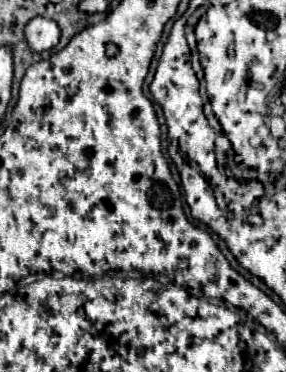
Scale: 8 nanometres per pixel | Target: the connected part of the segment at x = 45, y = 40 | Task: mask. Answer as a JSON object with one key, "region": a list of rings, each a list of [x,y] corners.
{"region":[[[36,16],[24,26],[24,38],[32,52],[52,50],[60,40],[60,28],[54,20]]]}

